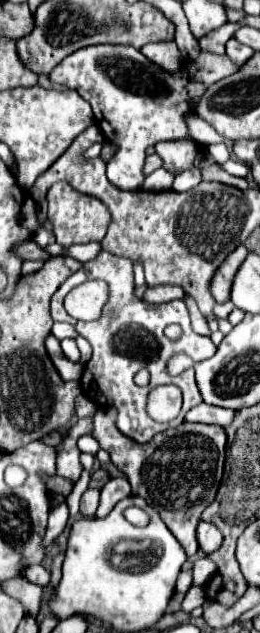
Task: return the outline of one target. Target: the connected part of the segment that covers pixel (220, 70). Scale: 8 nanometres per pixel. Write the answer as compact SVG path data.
M98 44L98 46L80 48L78 52L64 58L50 72L50 78L58 84L64 84L64 86L80 92L86 98L86 102L90 102L90 106L94 110L94 120L100 126L106 142L110 142L116 148L114 156L108 160L108 180L114 186L118 186L120 190L138 190L144 180L142 166L144 166L144 156L146 156L148 146L154 146L154 144L166 142L166 140L192 140L198 148L204 146L190 136L186 118L190 114L194 114L196 102L200 100L200 96L206 92L208 86L238 72L240 68L242 66L234 66L234 62L226 54L214 54L214 52L200 50L196 60L184 60L176 72L166 72L160 66L156 66L154 62L148 62L148 58L134 46Z

